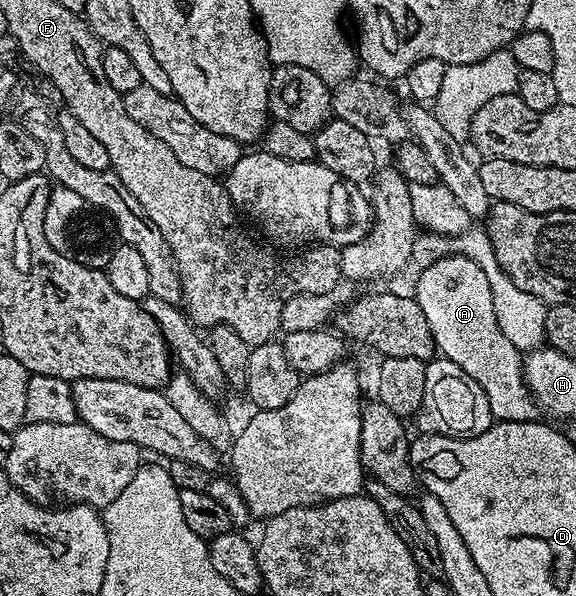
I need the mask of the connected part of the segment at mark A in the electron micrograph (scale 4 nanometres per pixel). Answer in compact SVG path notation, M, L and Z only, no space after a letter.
M458 251L451 255L440 255L435 258L437 261L432 261L420 273L420 278L416 281L416 290L414 296L418 307L422 307L422 315L426 315L426 323L430 323L430 331L436 339L436 346L442 354L443 360L453 361L458 363L458 367L462 367L462 371L470 379L474 379L474 383L478 383L478 387L482 387L482 391L486 391L486 399L490 399L490 411L496 421L534 421L541 416L542 409L538 404L532 392L529 391L527 383L524 381L524 357L521 350L514 347L514 343L510 343L510 339L506 339L506 335L502 335L502 331L496 322L494 315L494 295L490 287L490 279L486 275L486 271L482 271L482 267L478 267L478 263L474 263L474 259L464 257Z

